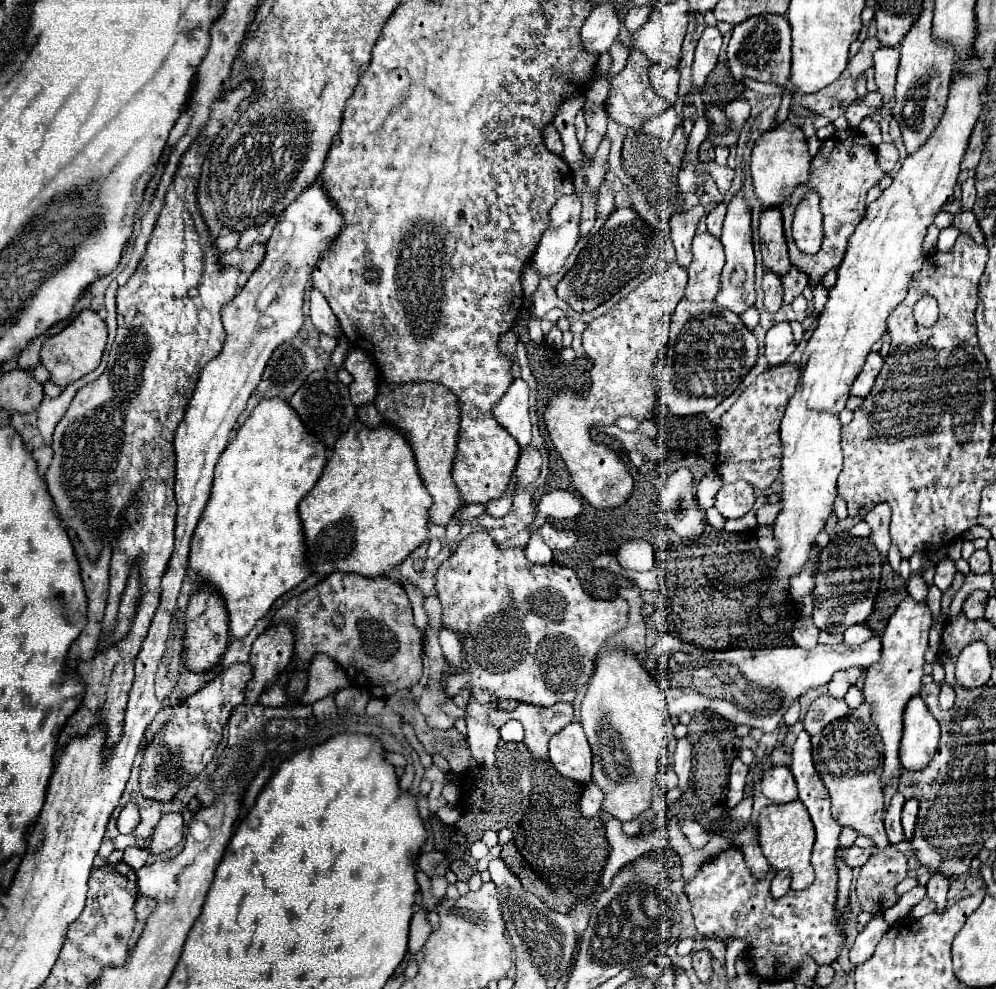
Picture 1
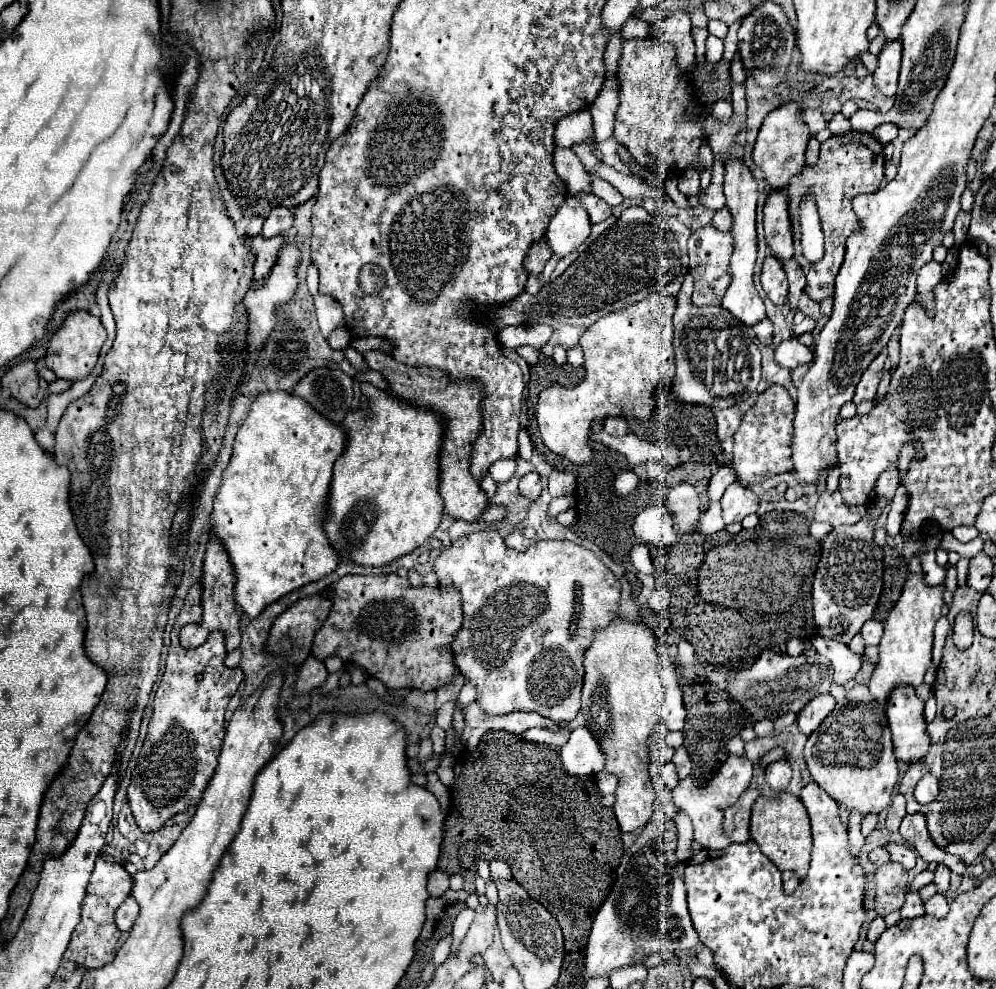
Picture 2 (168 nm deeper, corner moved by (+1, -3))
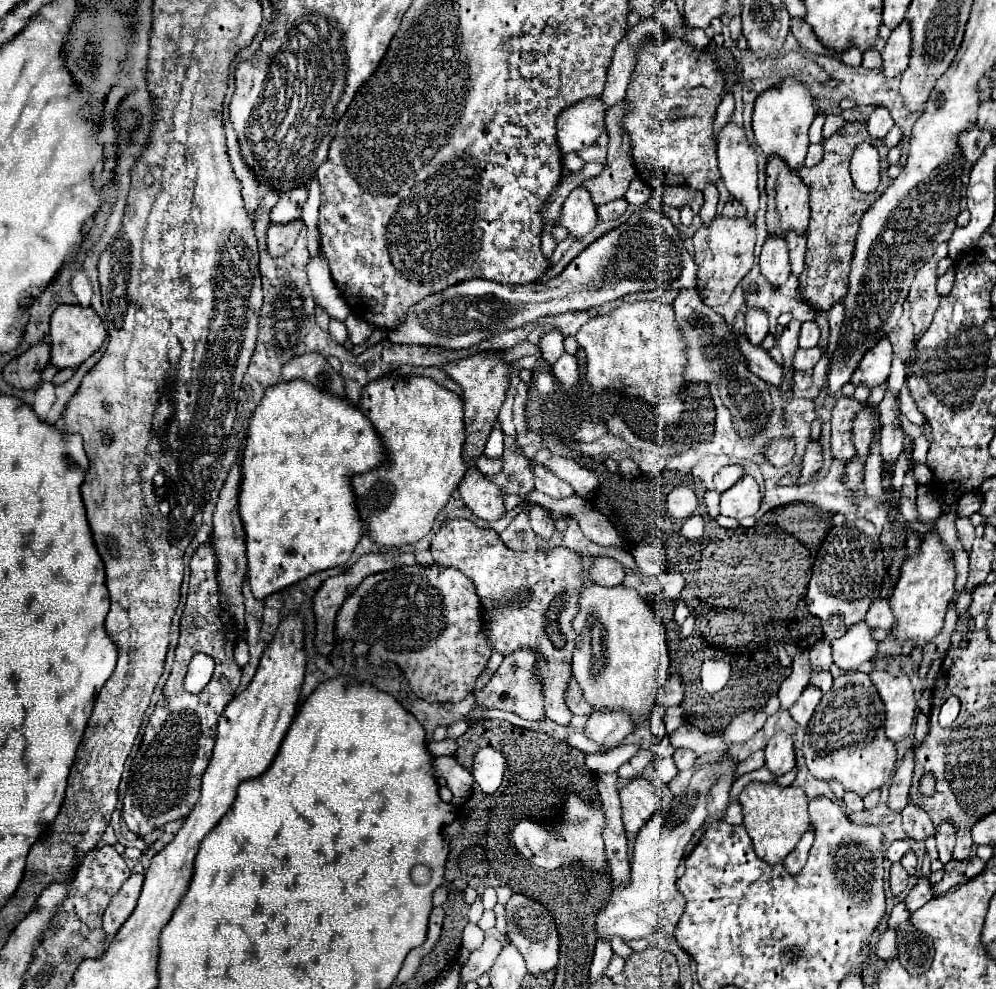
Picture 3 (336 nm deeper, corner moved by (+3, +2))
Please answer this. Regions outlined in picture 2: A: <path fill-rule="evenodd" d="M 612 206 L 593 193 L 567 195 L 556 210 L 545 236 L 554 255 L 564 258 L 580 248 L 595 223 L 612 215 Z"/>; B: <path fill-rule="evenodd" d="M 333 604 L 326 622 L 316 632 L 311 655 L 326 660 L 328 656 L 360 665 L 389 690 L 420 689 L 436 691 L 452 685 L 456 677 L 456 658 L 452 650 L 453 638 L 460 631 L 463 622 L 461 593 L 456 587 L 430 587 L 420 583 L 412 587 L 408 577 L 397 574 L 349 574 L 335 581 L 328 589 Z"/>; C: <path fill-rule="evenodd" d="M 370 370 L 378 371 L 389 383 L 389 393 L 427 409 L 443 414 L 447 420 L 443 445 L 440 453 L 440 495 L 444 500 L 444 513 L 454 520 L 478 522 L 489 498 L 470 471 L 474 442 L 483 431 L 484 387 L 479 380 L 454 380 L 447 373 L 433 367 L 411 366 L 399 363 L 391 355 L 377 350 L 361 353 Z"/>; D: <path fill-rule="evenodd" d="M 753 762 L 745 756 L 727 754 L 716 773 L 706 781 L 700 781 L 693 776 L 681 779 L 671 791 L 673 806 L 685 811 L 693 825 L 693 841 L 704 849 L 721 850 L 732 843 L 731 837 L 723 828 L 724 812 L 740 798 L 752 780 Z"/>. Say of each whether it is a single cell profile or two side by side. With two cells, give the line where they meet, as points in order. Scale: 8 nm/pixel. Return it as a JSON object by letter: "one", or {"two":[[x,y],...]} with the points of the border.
{"A":{"two":[[572,196],[583,207],[592,224]]},"B":"one","C":"one","D":"one"}

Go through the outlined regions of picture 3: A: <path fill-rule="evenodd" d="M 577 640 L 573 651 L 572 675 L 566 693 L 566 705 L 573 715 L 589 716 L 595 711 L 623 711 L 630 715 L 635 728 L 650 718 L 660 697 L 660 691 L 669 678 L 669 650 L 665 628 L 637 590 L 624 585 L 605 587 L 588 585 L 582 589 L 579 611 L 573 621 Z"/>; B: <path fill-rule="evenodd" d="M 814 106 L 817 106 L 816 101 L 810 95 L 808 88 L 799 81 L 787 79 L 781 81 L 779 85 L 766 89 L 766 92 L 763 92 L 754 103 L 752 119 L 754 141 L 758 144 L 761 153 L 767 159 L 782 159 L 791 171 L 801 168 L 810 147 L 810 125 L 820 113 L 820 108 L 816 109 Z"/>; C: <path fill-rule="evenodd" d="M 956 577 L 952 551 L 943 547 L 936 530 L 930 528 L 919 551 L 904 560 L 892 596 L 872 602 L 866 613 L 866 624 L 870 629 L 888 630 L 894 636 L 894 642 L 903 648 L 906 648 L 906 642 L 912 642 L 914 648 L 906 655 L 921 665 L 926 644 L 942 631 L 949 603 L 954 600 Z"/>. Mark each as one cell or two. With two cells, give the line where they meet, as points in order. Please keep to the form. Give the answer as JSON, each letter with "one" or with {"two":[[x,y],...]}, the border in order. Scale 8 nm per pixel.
{"A":{"two":[[573,678],[582,692],[582,697],[595,710]]},"B":"one","C":{"two":[[889,599],[889,608],[894,618],[893,626],[889,631]]}}

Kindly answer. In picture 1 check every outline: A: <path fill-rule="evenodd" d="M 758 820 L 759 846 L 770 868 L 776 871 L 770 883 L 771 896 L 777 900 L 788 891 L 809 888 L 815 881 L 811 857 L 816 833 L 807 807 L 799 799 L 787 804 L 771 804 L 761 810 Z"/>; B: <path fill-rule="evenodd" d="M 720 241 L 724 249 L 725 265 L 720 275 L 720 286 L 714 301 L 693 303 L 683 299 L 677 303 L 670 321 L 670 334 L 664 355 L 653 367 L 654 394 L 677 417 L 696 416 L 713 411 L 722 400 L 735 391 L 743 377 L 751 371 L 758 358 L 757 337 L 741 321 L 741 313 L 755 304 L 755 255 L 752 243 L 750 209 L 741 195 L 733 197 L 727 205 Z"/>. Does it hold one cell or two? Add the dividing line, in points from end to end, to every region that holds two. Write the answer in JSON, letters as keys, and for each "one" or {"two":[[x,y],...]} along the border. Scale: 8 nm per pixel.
{"A":{"two":[[776,871],[785,869],[789,873],[790,890]]},"B":{"two":[[714,301],[727,309],[739,315]]}}

